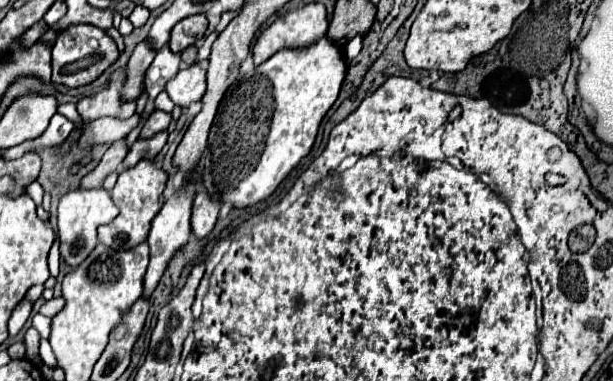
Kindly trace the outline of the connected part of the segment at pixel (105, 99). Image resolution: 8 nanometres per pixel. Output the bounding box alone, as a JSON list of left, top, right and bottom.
[78,67,136,121]

